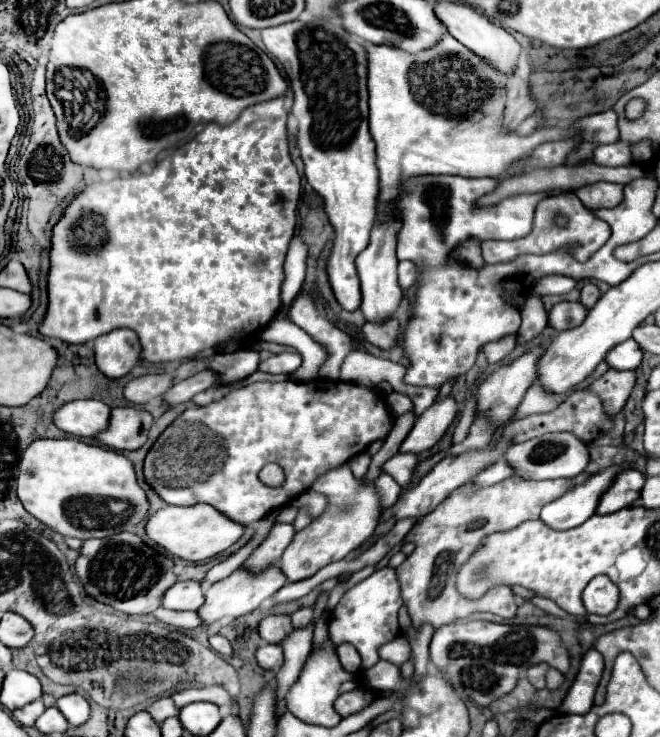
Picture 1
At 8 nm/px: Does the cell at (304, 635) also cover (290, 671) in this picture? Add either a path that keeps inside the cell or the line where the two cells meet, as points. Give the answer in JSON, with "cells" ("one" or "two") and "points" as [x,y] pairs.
{"cells":"one","points":[[295,653]]}

